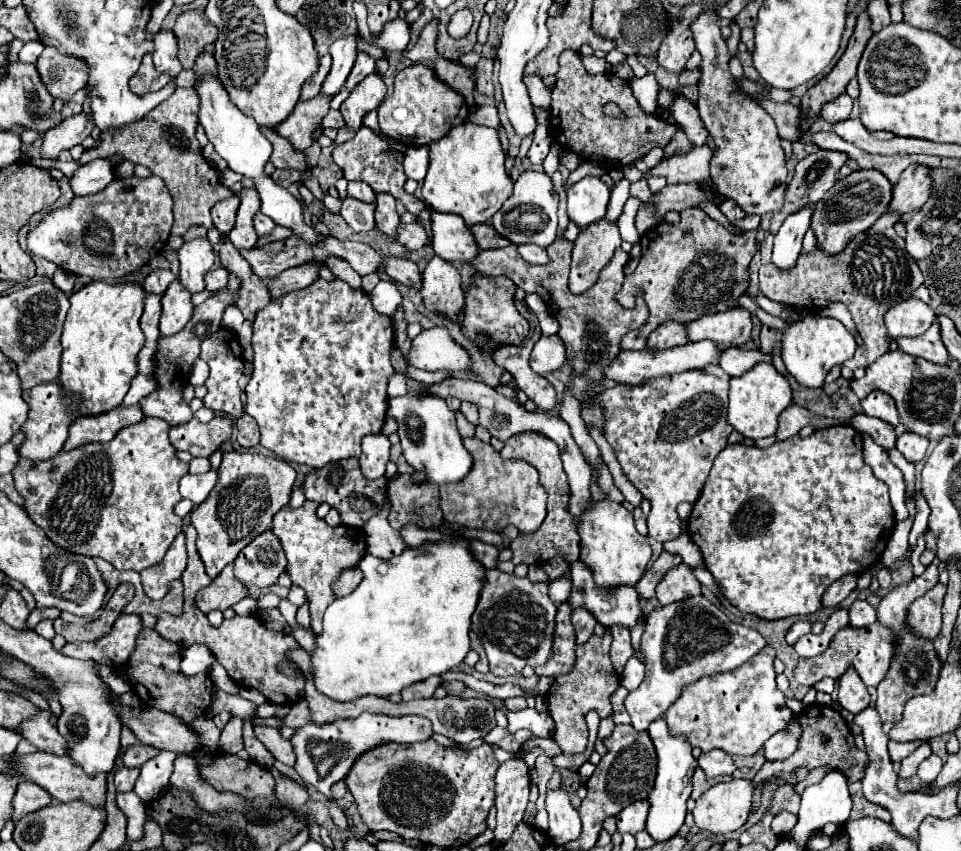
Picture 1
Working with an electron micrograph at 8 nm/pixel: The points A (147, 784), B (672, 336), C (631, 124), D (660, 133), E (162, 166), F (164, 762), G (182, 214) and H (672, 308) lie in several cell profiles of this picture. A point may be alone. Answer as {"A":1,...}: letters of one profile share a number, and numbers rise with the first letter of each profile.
{"A":1,"B":2,"C":3,"D":3,"E":4,"F":1,"G":4,"H":5}

